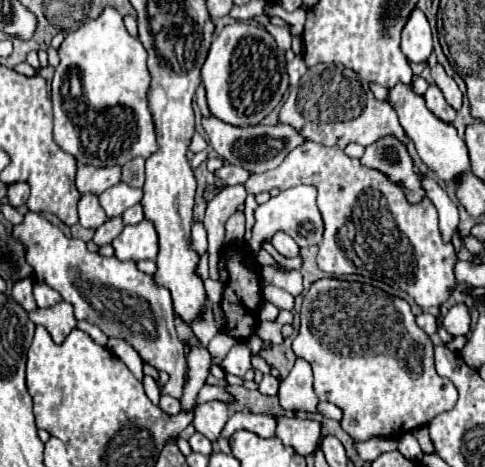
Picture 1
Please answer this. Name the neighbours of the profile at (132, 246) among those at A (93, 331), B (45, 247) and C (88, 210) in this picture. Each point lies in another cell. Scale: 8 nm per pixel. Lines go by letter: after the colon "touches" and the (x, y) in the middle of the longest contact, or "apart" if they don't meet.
A: apart
B: touches (123, 260)
C: apart

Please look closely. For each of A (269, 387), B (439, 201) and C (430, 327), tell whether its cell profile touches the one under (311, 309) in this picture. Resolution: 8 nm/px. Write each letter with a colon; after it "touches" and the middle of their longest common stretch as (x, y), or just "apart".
A: apart
B: apart
C: touches (420, 327)

